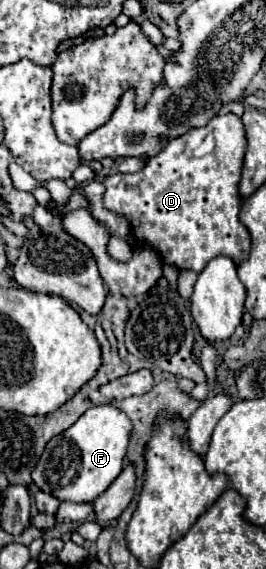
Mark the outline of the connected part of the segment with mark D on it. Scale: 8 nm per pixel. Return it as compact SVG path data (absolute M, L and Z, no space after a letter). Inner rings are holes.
M234 113L218 115L208 123L208 127L200 127L196 131L188 131L184 139L172 139L156 159L150 159L138 173L132 175L110 175L104 179L106 193L104 193L104 205L110 211L126 215L130 221L134 237L154 251L160 253L160 257L166 263L176 265L178 269L192 269L200 273L206 263L216 255L230 257L236 265L240 265L244 259L248 259L250 251L250 233L240 223L238 213L242 205L242 197L238 191L240 181L240 169L246 153L246 129L242 123L242 117ZM206 139L212 139L212 147L206 147Z

